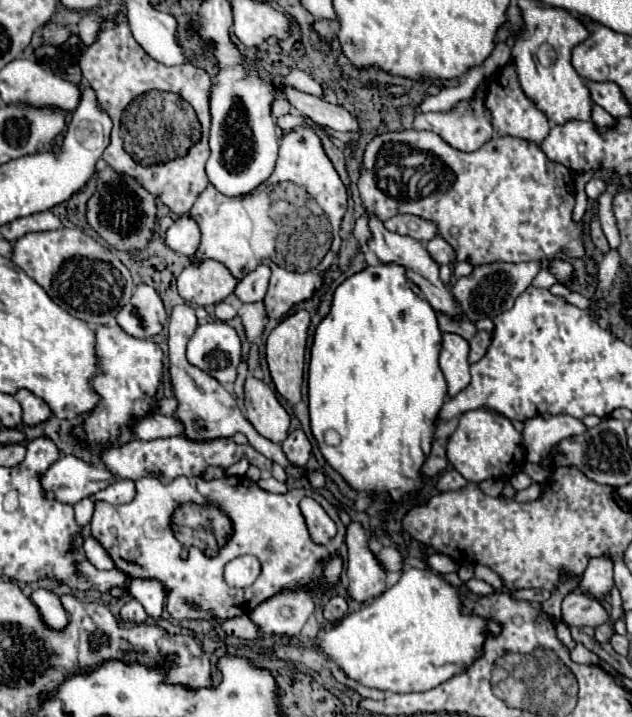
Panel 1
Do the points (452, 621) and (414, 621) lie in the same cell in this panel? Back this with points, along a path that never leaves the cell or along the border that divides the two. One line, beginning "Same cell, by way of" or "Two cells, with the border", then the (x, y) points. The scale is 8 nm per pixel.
Same cell, by way of (433, 628)

